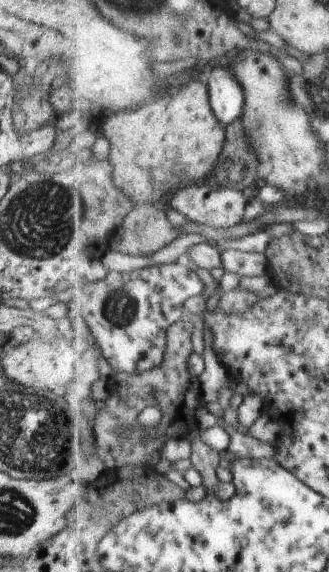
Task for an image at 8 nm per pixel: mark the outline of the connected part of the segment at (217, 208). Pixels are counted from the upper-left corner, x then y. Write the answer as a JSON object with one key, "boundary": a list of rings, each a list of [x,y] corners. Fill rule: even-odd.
{"boundary":[[[213,181],[206,182],[205,185],[193,185],[193,187],[187,187],[187,189],[179,191],[173,198],[173,201],[168,204],[168,207],[184,214],[190,222],[195,222],[202,230],[213,234],[220,234],[224,228],[235,227],[235,225],[243,223],[247,205],[249,203],[243,191],[221,186]]]}

